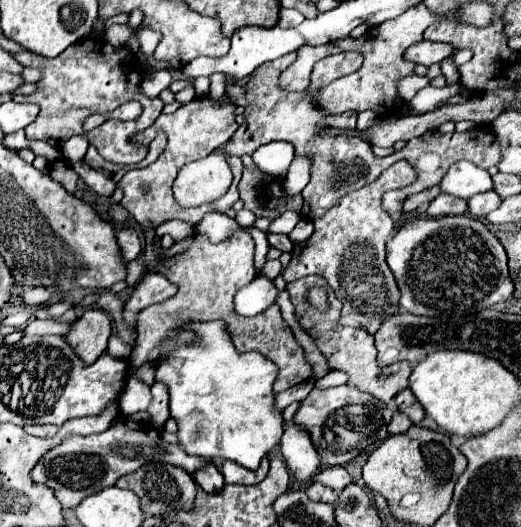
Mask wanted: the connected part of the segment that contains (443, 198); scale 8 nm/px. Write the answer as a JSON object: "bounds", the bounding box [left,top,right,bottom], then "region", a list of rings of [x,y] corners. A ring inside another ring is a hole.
{"bounds":[427,193,467,217],"region":[[[441,193],[429,203],[427,215],[429,217],[445,217],[445,215],[463,215],[465,211],[467,211],[467,201],[465,199]]]}

